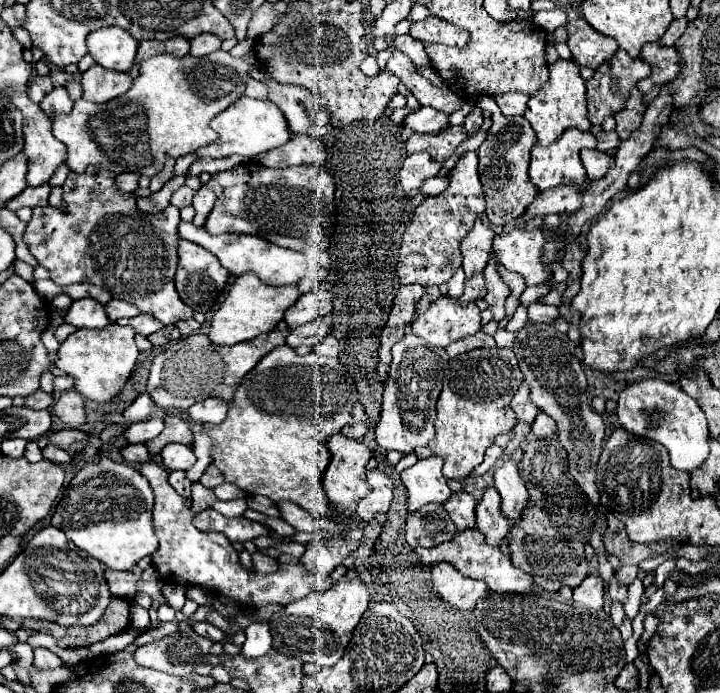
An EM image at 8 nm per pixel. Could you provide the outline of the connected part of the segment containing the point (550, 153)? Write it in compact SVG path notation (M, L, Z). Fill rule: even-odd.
M567 128L559 140L555 140L553 144L549 146L539 146L535 144L533 150L531 150L531 166L529 166L529 178L531 182L539 188L539 190L547 190L547 188L553 188L553 186L559 186L563 182L583 182L585 178L585 170L583 170L583 164L581 164L581 158L579 158L579 152L581 148L595 148L597 140L591 132L583 132L579 128Z

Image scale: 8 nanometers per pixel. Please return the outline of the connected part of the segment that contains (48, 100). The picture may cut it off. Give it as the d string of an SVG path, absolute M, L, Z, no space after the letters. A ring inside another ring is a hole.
M57 86L53 88L41 102L39 102L41 110L47 112L47 114L53 114L53 112L71 112L73 108L73 100L69 98L69 92L65 86Z

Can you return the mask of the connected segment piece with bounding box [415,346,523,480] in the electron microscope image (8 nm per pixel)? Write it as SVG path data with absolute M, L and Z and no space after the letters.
M497 346L495 348L477 348L477 350L471 350L471 352L465 352L465 354L459 354L457 358L453 358L447 366L443 390L437 400L437 418L435 418L437 434L425 448L417 448L415 454L419 458L441 456L445 460L443 474L447 478L463 480L465 476L469 476L473 472L473 468L483 462L485 448L489 448L493 444L495 436L503 434L515 426L515 412L509 410L511 408L509 402L521 382L523 382L523 374L519 372L517 358L515 358L513 350L509 350L509 348L497 348Z

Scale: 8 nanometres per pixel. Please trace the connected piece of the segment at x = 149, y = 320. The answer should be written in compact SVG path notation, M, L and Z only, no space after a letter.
M139 314L135 318L129 318L127 324L133 326L133 330L137 334L143 334L143 336L149 336L149 334L153 334L153 332L157 332L157 330L163 328L163 324L157 318L153 318L151 314Z

